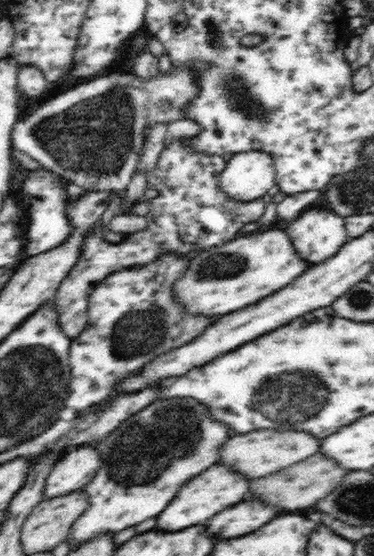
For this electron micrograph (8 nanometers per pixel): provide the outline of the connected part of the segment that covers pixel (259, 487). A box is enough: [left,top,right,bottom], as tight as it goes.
[246,451,347,511]

